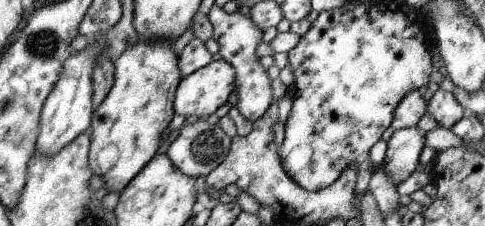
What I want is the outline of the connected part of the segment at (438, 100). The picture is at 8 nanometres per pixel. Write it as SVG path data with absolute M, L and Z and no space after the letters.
M442 86L431 97L426 112L437 121L439 127L451 130L451 127L463 119L467 114L464 108L457 102L450 90L450 86Z

